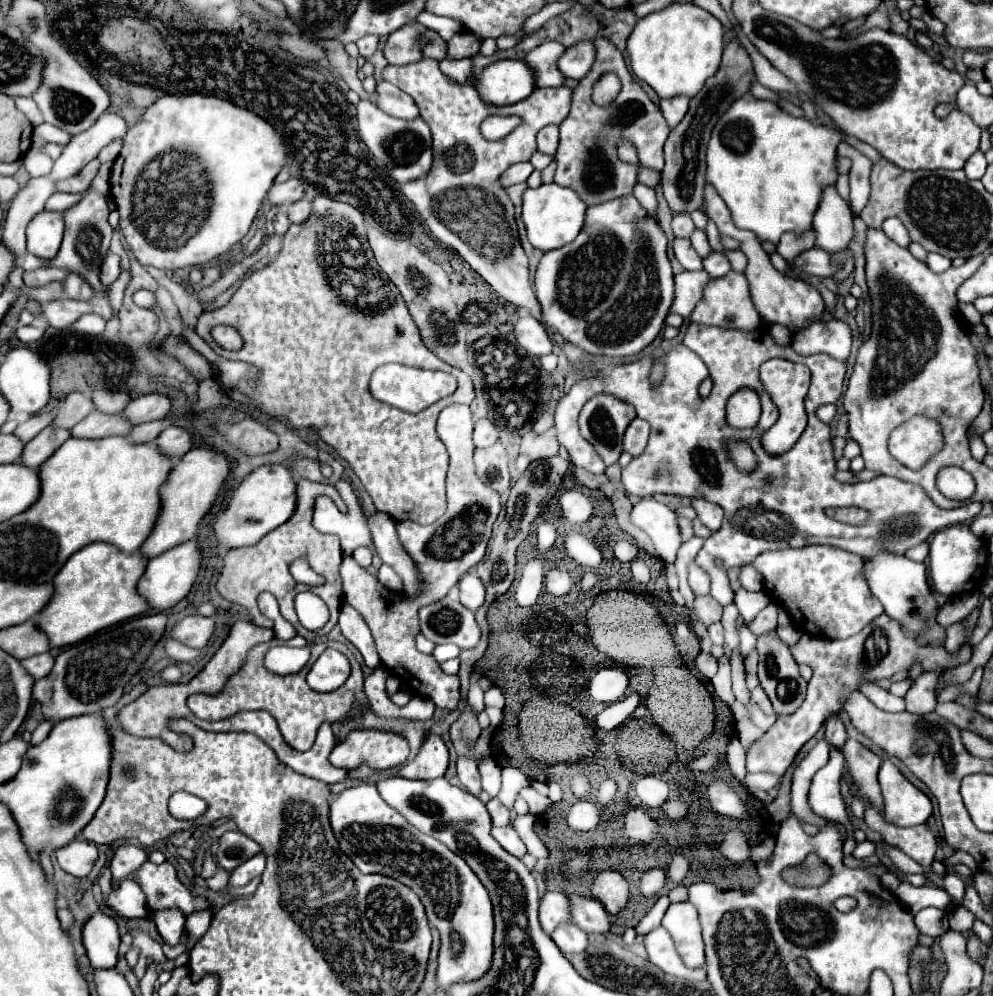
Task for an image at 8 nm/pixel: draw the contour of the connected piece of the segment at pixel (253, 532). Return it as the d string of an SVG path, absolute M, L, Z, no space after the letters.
M280 464L260 466L242 480L242 484L234 490L228 508L216 516L214 534L218 542L224 544L226 548L252 546L270 530L284 524L292 516L294 508L296 508L296 484L288 468Z

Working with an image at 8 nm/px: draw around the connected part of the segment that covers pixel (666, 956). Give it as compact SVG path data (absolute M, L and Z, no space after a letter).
M658 926L656 930L652 930L650 934L644 936L644 944L646 944L646 952L648 952L648 960L658 966L662 972L678 976L678 978L692 978L692 980L706 980L706 970L688 970L682 966L680 956L676 954L674 942L670 938L670 934Z

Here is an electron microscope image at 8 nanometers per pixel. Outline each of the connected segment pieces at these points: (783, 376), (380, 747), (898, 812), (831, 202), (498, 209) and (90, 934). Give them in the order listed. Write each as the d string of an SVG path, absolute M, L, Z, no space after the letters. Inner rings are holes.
M776 358L760 366L760 382L764 390L768 390L768 396L780 410L778 422L762 436L762 446L768 454L782 454L794 446L794 442L800 438L800 434L807 426L804 400L810 385L810 370L804 364L794 364L794 362Z
M356 730L342 744L334 746L330 754L330 762L346 770L356 770L363 764L384 770L406 762L406 758L406 740L398 734L378 730Z
M882 762L878 782L884 796L884 818L894 826L918 826L924 824L932 814L930 798L910 784L900 770L890 762Z
M836 188L824 192L824 198L816 210L814 224L816 246L834 254L846 250L854 238L854 214L850 206L838 196Z
M420 60L408 66L386 66L382 78L390 84L396 84L414 98L420 108L420 116L430 126L434 138L432 170L424 178L404 184L404 196L414 204L436 240L448 248L454 248L470 264L470 268L492 286L498 296L530 312L530 306L538 306L538 300L528 280L528 258L518 240L514 206L498 178L508 166L530 160L530 156L536 152L536 134L540 128L548 124L560 124L568 116L572 90L566 86L536 88L518 104L492 108L484 104L480 96L476 96L476 90L470 84L456 84L446 74L442 74L436 60ZM494 114L520 116L522 124L502 140L490 142L480 134L480 124L484 118ZM470 188L478 188L480 192L484 190L486 196L470 198ZM472 214L480 214L480 222Z
M104 912L92 914L82 928L82 944L92 968L114 968L118 962L120 932L114 918Z

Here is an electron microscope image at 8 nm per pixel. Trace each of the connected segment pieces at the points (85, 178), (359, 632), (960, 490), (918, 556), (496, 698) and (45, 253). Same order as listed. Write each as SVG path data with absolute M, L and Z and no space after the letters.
M96 160L88 162L88 164L82 168L82 172L78 172L76 176L70 176L70 178L62 180L60 192L70 192L70 194L80 194L80 192L84 192L84 190L88 188L88 182L94 178L96 170L98 170L98 162L96 162Z
M348 604L341 606L338 625L342 634L360 650L360 654L364 656L364 662L366 662L368 668L374 668L374 666L380 664L372 634L368 630L366 622L362 622L360 614L354 608L350 608Z
M942 468L938 472L936 486L950 500L968 500L976 488L973 477L962 468Z
M922 542L922 544L914 546L914 548L910 548L910 550L906 552L906 556L908 556L910 560L918 560L918 562L924 562L924 558L928 556L928 542Z
M492 686L488 692L484 692L484 704L486 706L494 706L494 708L504 708L502 692L496 686Z
M40 212L28 224L26 232L28 252L44 260L54 260L60 250L62 232L64 232L62 212Z

